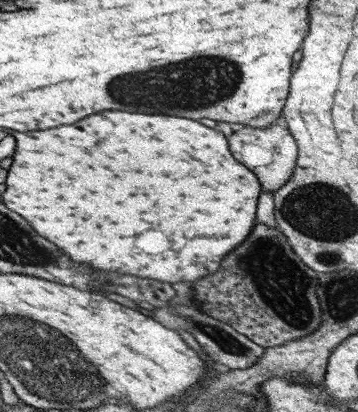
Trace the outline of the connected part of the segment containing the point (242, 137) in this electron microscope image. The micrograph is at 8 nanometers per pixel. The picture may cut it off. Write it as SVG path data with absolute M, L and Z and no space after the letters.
M281 118L274 120L268 128L250 128L250 126L236 122L232 122L232 124L220 122L220 124L216 124L216 130L226 136L228 148L230 148L234 160L244 164L252 174L256 174L256 178L262 186L262 192L274 194L293 173L292 168L294 168L294 160L297 156L297 147Z

